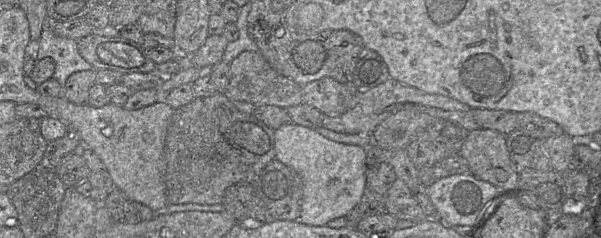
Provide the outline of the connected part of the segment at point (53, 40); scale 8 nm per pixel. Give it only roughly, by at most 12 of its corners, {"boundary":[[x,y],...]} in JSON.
{"boundary":[[46,16],[29,54],[55,61],[53,78],[64,87],[71,74],[94,68],[80,55],[78,40],[54,33]]}

